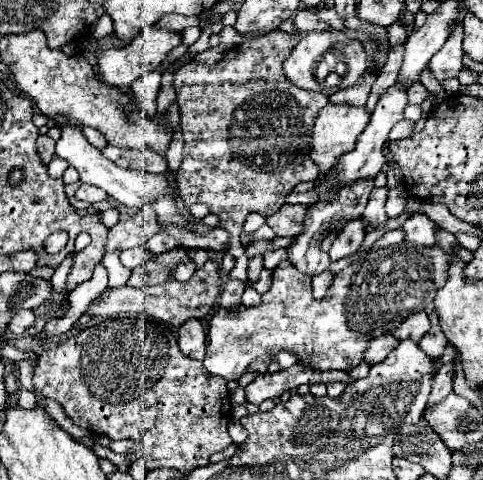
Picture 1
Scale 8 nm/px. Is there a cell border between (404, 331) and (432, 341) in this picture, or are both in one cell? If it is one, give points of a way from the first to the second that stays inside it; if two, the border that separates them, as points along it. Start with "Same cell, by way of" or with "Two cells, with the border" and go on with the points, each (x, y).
Two cells, with the border (419, 342), (429, 332), (429, 316)

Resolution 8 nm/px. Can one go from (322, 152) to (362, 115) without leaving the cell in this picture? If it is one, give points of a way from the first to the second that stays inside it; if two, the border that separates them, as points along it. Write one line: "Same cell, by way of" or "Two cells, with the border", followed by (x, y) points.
Same cell, by way of (338, 129)

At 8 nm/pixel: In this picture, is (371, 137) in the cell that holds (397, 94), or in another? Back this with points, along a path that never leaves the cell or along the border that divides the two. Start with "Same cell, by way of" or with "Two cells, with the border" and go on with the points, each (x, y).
Same cell, by way of (385, 116)

